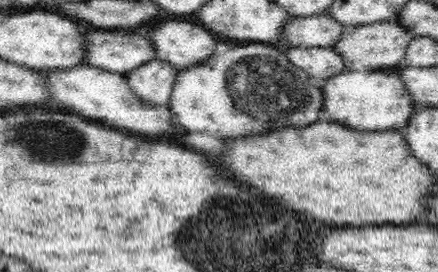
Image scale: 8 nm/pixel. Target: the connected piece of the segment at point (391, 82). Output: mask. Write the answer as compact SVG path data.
M350 69L317 82L320 85L324 121L336 122L356 131L392 130L404 127L415 113L414 102L393 70Z

